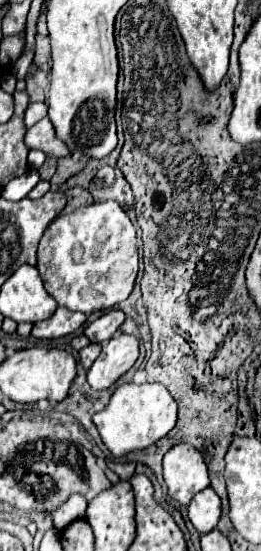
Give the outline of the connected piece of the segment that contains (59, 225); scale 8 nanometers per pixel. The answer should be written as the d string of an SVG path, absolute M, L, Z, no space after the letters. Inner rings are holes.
M101 201L59 215L43 233L37 269L49 295L71 311L105 311L125 301L137 277L135 227L117 201Z

